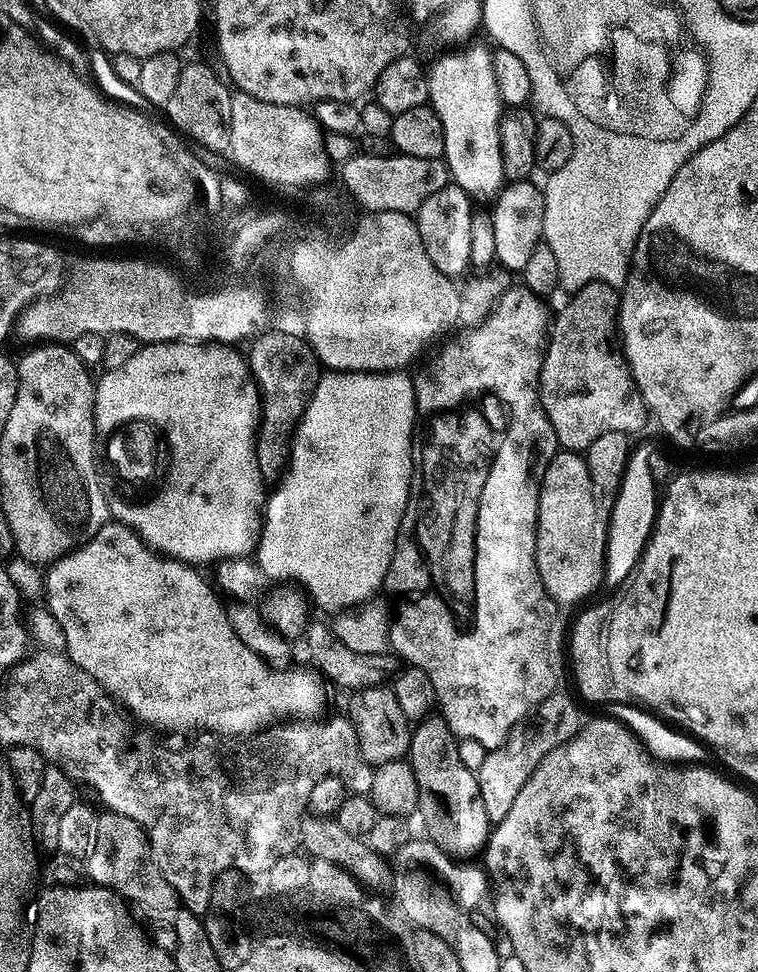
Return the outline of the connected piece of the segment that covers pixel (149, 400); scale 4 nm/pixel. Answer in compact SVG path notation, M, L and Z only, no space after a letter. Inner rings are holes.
M171 340L161 344L144 344L134 354L134 358L122 362L122 366L107 369L104 377L95 381L96 397L92 407L92 417L100 420L100 428L112 428L116 420L124 420L124 416L152 416L152 420L160 420L164 428L168 428L168 436L172 436L172 448L176 448L176 468L172 468L172 480L168 480L168 489L164 496L156 496L154 502L148 502L148 508L124 508L124 499L117 499L109 503L108 515L113 521L125 524L132 529L145 544L161 556L169 560L180 560L183 564L201 566L200 564L215 565L222 560L238 560L247 557L260 543L260 525L264 515L266 503L266 481L260 473L258 458L256 457L256 433L260 422L262 397L260 389L256 387L256 379L252 377L252 370L243 355L236 353L235 347L219 342L193 342L191 340Z

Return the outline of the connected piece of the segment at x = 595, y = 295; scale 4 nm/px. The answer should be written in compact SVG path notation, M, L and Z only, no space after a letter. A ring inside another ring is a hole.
M590 282L571 293L567 299L568 305L557 316L555 313L550 324L550 335L540 371L540 405L548 415L557 445L569 452L583 453L594 442L594 438L602 438L602 434L635 434L650 420L650 413L640 395L634 394L632 371L628 369L628 362L616 341L620 292L613 285Z

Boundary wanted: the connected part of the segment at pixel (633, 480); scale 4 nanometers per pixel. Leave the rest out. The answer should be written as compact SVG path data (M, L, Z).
M651 443L644 444L631 451L629 455L626 474L623 475L622 486L619 494L613 500L610 514L610 522L606 524L604 579L607 586L621 586L635 571L644 549L647 547L647 539L651 536L655 527L655 518L658 511L658 486L650 474L648 457L653 449Z

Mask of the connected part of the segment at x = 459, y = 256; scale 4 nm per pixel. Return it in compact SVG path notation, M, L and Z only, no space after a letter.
M450 182L442 190L430 194L430 198L426 198L424 204L414 213L426 254L442 274L451 278L463 277L471 265L470 220L474 213L472 202L474 200L471 195Z

